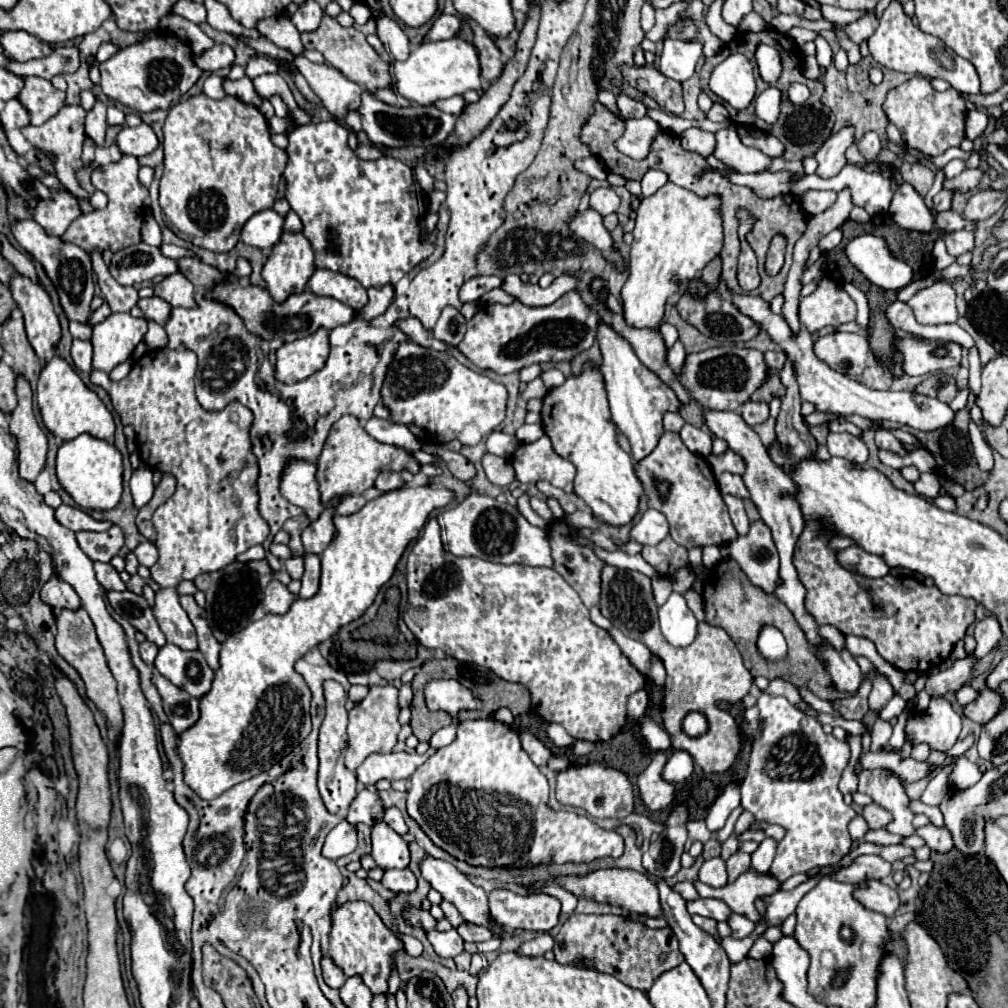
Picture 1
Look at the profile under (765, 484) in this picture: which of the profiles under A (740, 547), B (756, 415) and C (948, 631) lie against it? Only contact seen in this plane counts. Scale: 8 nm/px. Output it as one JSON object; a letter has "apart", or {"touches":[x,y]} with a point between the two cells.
{"A":{"touches":[777,552]},"B":{"touches":[744,420]},"C":{"touches":[798,578]}}

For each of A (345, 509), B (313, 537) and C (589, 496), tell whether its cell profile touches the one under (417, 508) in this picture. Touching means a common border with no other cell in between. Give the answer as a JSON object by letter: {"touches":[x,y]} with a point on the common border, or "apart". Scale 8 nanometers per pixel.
{"A":{"touches":[351,513]},"B":{"touches":[333,535]},"C":"apart"}

